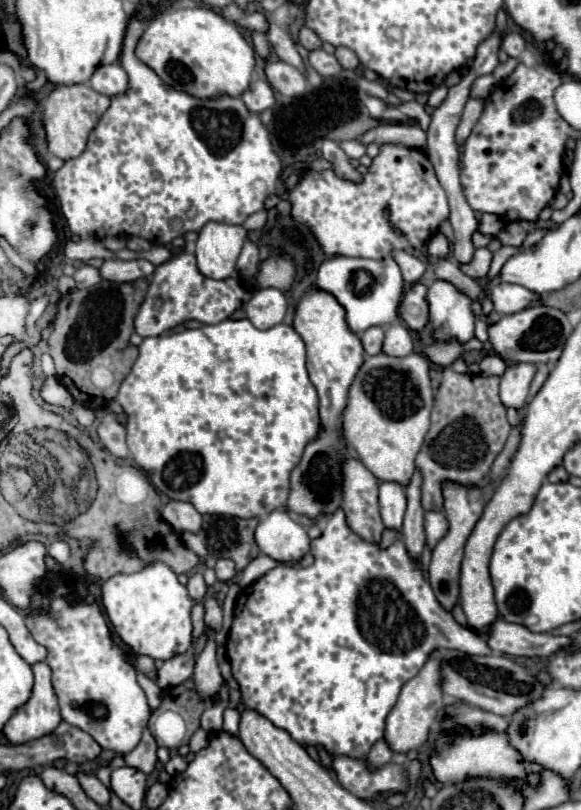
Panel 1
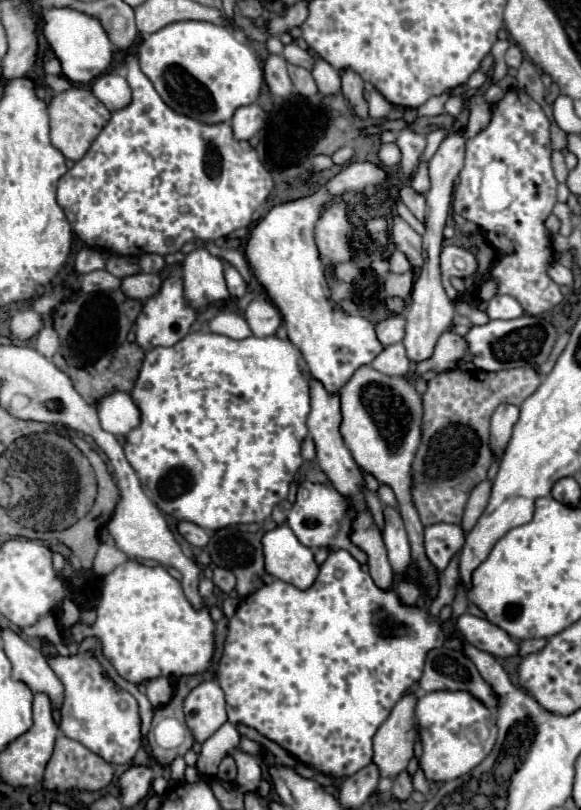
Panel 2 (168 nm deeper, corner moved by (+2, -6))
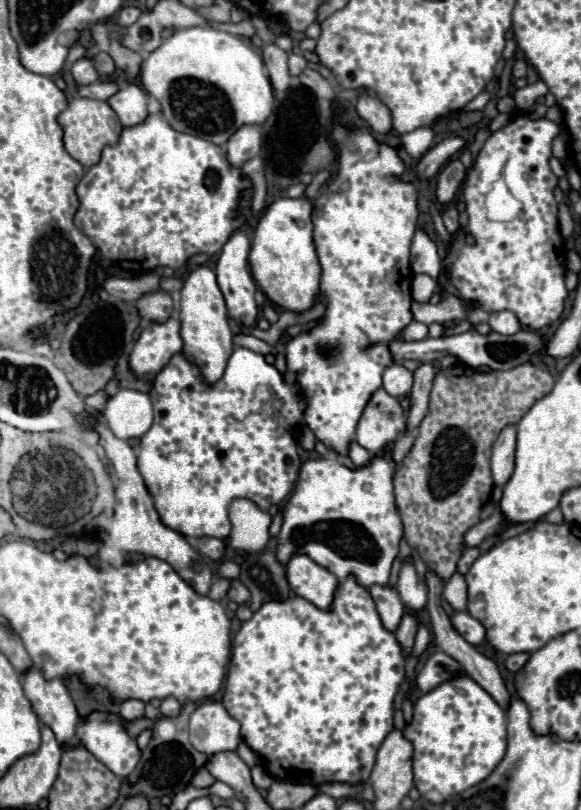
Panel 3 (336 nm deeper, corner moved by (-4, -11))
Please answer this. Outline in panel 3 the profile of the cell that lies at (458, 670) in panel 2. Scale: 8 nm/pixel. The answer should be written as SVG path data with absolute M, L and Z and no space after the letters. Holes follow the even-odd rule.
M434 651L428 657L422 671L418 673L416 685L418 685L420 693L428 693L428 691L436 689L438 685L442 685L446 681L452 681L460 675L464 675L464 669L456 659L452 659L444 651Z

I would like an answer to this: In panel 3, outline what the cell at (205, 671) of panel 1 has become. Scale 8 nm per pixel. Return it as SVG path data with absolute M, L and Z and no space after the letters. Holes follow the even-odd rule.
M204 701L190 715L190 743L202 753L236 751L240 723L230 717L220 701Z

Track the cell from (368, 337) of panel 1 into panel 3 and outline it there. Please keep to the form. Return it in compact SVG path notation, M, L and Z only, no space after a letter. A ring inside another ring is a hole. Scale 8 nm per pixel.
M416 321L408 323L408 325L404 327L404 331L400 333L400 337L402 337L404 341L420 341L420 339L424 339L426 335L428 335L428 327L422 325L422 323L416 323Z

